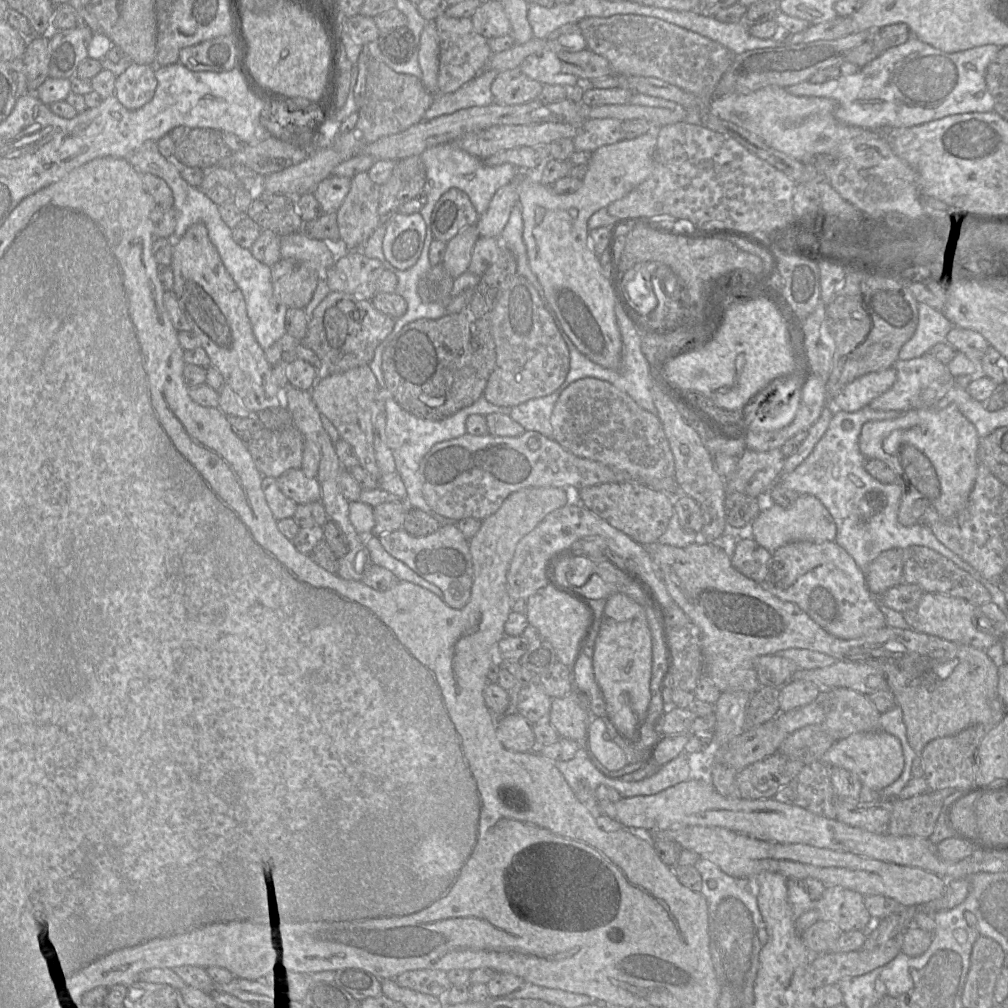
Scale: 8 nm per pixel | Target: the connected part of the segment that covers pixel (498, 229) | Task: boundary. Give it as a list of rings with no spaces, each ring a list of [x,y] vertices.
[[[521,175],[499,188],[493,195],[487,210],[479,215],[476,226],[480,237],[500,237],[512,208],[518,203],[520,177]]]

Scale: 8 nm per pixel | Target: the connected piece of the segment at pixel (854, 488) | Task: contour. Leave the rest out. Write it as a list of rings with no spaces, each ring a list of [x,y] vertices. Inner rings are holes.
[[[870,405],[854,412],[835,410],[825,434],[810,455],[795,470],[780,476],[777,482],[798,495],[812,495],[824,505],[837,527],[835,542],[854,559],[864,575],[870,563],[886,550],[925,546],[954,562],[977,581],[982,581],[980,572],[942,544],[928,525],[902,525],[898,521],[900,486],[896,483],[883,484],[865,469],[867,459],[861,453],[858,443],[863,424],[900,415],[900,411],[878,410]]]

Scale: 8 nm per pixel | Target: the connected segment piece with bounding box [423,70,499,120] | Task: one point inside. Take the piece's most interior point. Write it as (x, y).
(477, 92)

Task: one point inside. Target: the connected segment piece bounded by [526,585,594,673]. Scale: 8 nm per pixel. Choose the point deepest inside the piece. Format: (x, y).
(561, 619)

